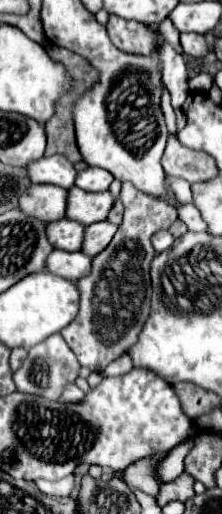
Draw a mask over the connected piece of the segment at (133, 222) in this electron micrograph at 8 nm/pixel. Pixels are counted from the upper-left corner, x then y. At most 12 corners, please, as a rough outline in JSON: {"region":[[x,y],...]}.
{"region":[[122,184],[124,220],[62,330],[102,372],[150,314],[150,238],[172,206]]}

